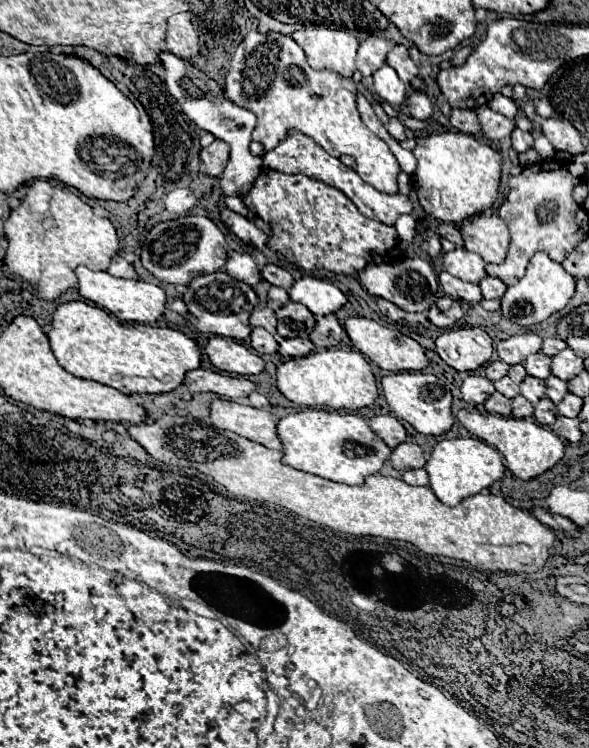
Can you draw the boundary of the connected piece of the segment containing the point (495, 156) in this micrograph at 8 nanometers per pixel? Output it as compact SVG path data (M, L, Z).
M431 132L417 138L413 154L417 158L413 184L423 210L435 220L459 224L497 200L503 158L491 146L475 140L475 136L463 132Z

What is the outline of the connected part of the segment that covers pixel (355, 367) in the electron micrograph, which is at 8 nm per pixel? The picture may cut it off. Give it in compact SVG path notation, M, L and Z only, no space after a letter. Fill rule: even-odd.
M317 350L277 366L279 392L297 406L325 406L333 410L359 410L371 406L379 394L367 358L357 350Z

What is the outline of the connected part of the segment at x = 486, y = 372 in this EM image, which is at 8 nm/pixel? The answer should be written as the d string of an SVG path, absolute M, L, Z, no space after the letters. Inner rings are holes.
M499 360L499 362L487 364L487 366L483 368L483 376L495 382L495 380L501 380L501 378L503 378L503 376L509 372L509 368L511 368L509 364L505 364L505 362L501 362L501 360Z

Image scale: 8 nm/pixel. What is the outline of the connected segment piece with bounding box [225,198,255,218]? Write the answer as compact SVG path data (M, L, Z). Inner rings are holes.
M225 198L225 204L227 204L233 212L237 212L237 214L241 214L241 216L255 218L255 212L251 212L251 210L243 204L243 200L241 200L241 198Z

